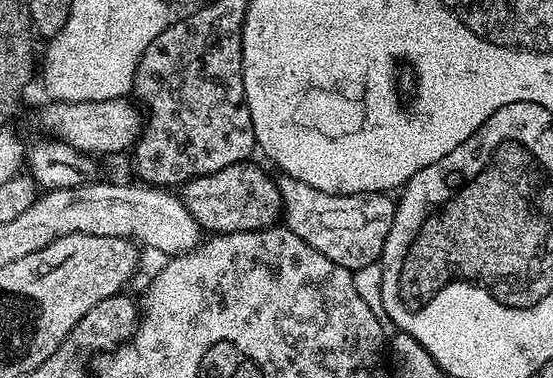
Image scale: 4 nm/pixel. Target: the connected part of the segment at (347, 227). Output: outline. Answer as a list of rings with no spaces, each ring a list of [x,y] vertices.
[[[285,176],[279,177],[277,184],[282,197],[286,229],[296,232],[296,236],[300,236],[300,240],[304,244],[308,244],[311,250],[324,252],[324,256],[328,256],[328,260],[333,260],[334,263],[348,268],[351,272],[381,259],[382,249],[388,240],[388,232],[392,232],[392,220],[396,205],[395,199],[389,193],[329,194],[320,192],[320,188],[312,188],[312,184],[304,184],[304,180]]]

